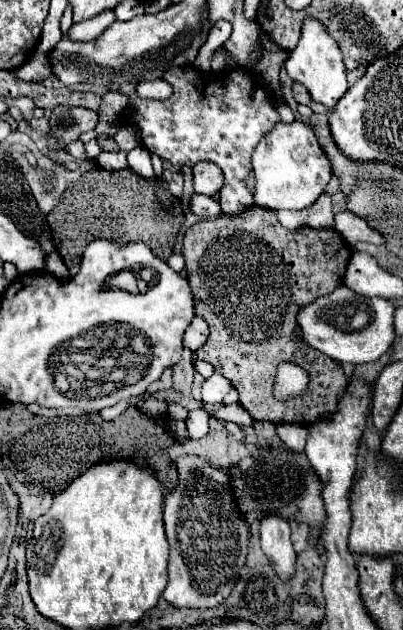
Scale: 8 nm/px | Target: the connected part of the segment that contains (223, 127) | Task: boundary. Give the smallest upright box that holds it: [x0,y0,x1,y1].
[110,66,280,216]

